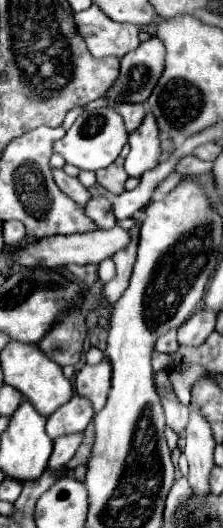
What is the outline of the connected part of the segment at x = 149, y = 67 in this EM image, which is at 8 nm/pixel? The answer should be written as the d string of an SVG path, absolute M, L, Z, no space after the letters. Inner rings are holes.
M156 36L122 58L120 78L106 92L112 102L146 102L164 72L164 42Z

